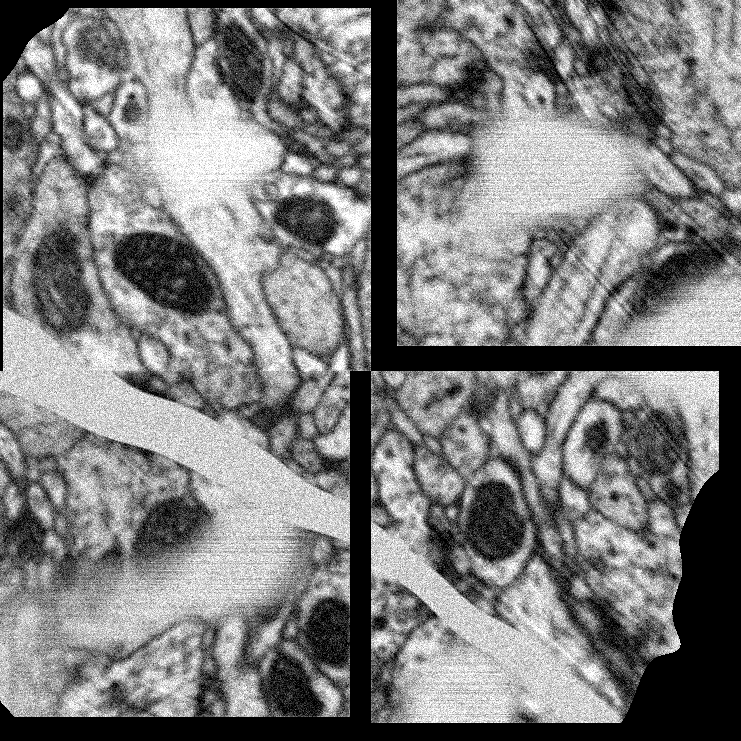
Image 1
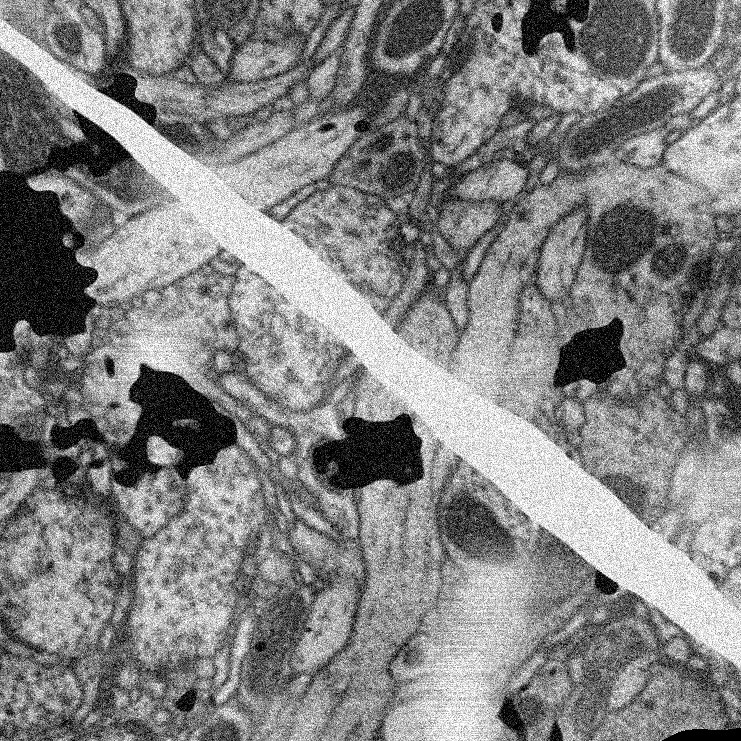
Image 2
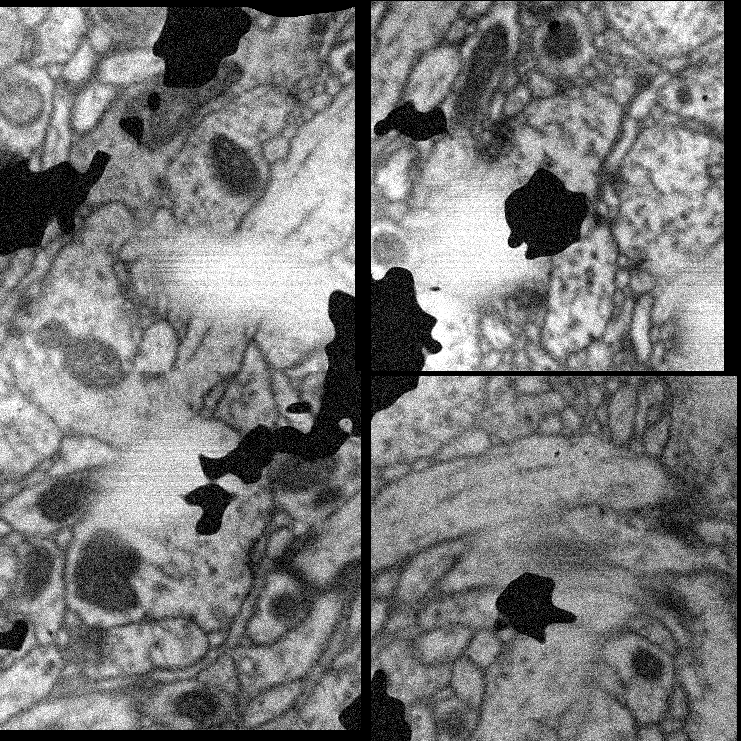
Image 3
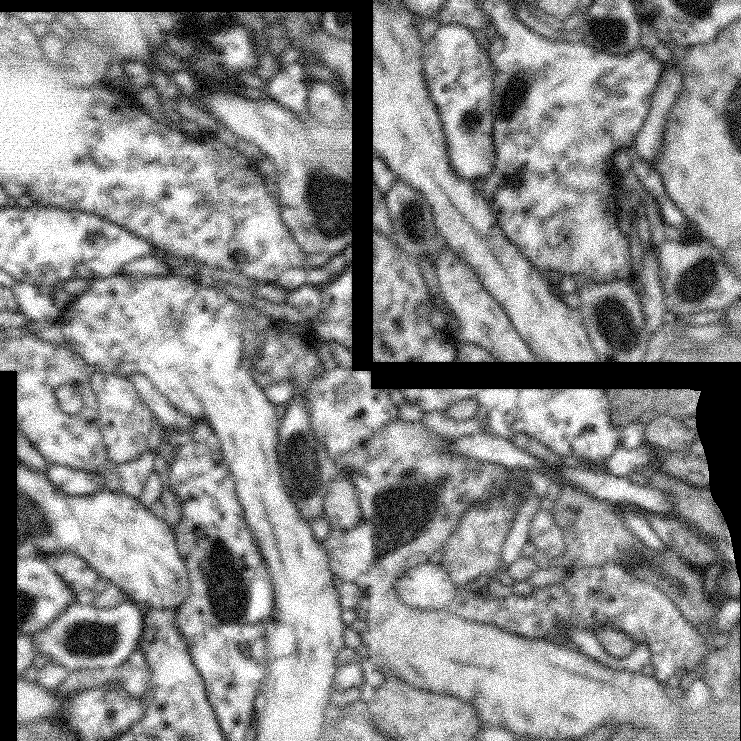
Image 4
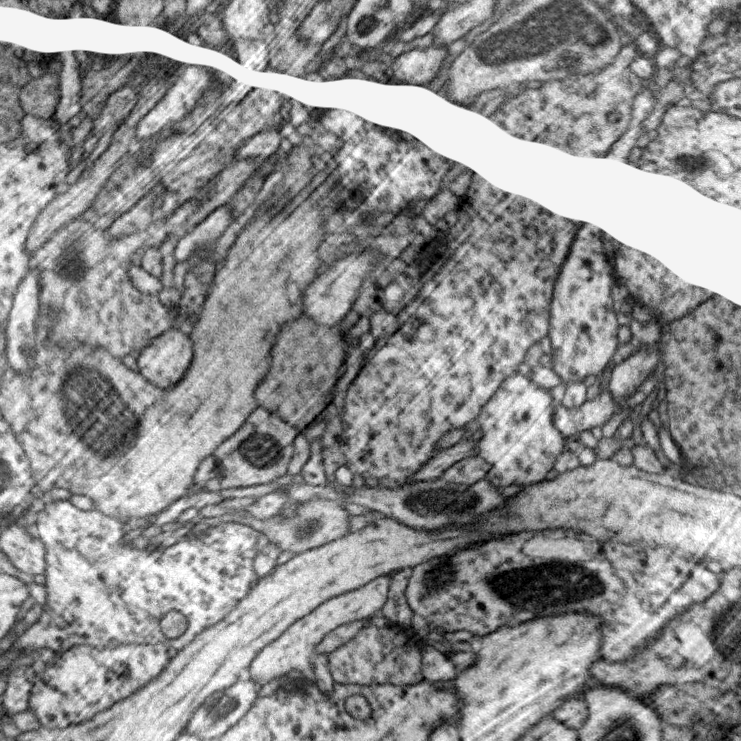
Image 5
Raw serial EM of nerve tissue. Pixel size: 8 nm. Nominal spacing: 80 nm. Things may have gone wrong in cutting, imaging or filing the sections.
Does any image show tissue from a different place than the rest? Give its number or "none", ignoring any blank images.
none

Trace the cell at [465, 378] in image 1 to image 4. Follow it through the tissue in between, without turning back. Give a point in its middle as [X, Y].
[615, 330]

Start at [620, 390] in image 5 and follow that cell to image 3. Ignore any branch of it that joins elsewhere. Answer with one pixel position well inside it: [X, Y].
[620, 421]

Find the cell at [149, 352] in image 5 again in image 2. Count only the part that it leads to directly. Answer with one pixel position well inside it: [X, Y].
[562, 253]

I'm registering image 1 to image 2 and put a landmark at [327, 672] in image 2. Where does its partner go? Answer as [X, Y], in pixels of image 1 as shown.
[183, 51]

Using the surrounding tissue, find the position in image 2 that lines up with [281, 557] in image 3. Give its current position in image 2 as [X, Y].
[422, 73]

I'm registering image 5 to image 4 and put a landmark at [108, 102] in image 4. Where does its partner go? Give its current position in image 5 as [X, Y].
[445, 271]

